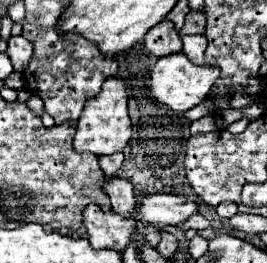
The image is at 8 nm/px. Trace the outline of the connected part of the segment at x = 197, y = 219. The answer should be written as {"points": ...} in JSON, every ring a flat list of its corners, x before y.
{"points":[[193,214,191,218,187,218,183,224,179,224,177,228,179,230,189,230,189,228,195,228,195,230,203,230,203,228,209,228,211,226,211,222,207,220,207,218,203,218,201,214]]}

